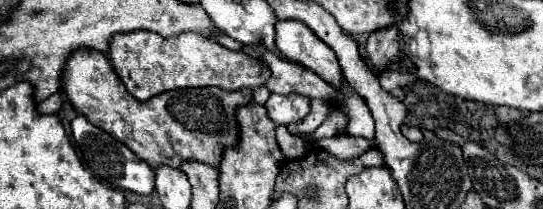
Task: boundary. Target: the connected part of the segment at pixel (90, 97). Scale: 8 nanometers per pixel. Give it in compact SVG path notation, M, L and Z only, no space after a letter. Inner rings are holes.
M79 50L67 60L63 88L75 110L105 132L113 134L113 124L117 120L125 122L129 126L129 134L123 142L153 170L161 164L181 168L181 164L189 160L217 168L223 158L223 150L237 146L239 142L237 108L253 102L251 90L227 92L217 86L171 90L157 94L147 102L139 102L127 92L109 58L93 50Z

